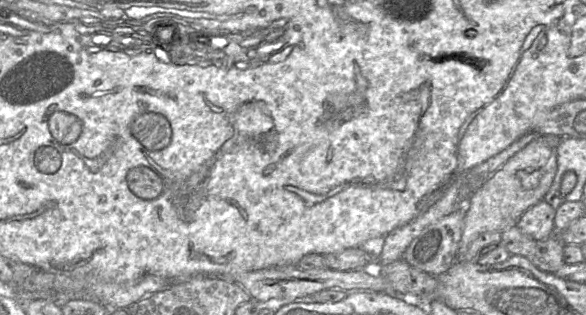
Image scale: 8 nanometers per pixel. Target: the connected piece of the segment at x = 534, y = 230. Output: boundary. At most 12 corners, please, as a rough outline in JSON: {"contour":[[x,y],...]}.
{"contour":[[542,199],[517,227],[535,241],[554,233],[556,209]]}

